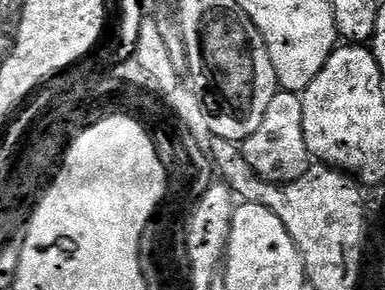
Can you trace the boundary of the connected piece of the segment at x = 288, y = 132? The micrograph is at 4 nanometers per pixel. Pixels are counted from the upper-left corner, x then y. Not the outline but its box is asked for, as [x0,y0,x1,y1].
[241,91,312,184]

